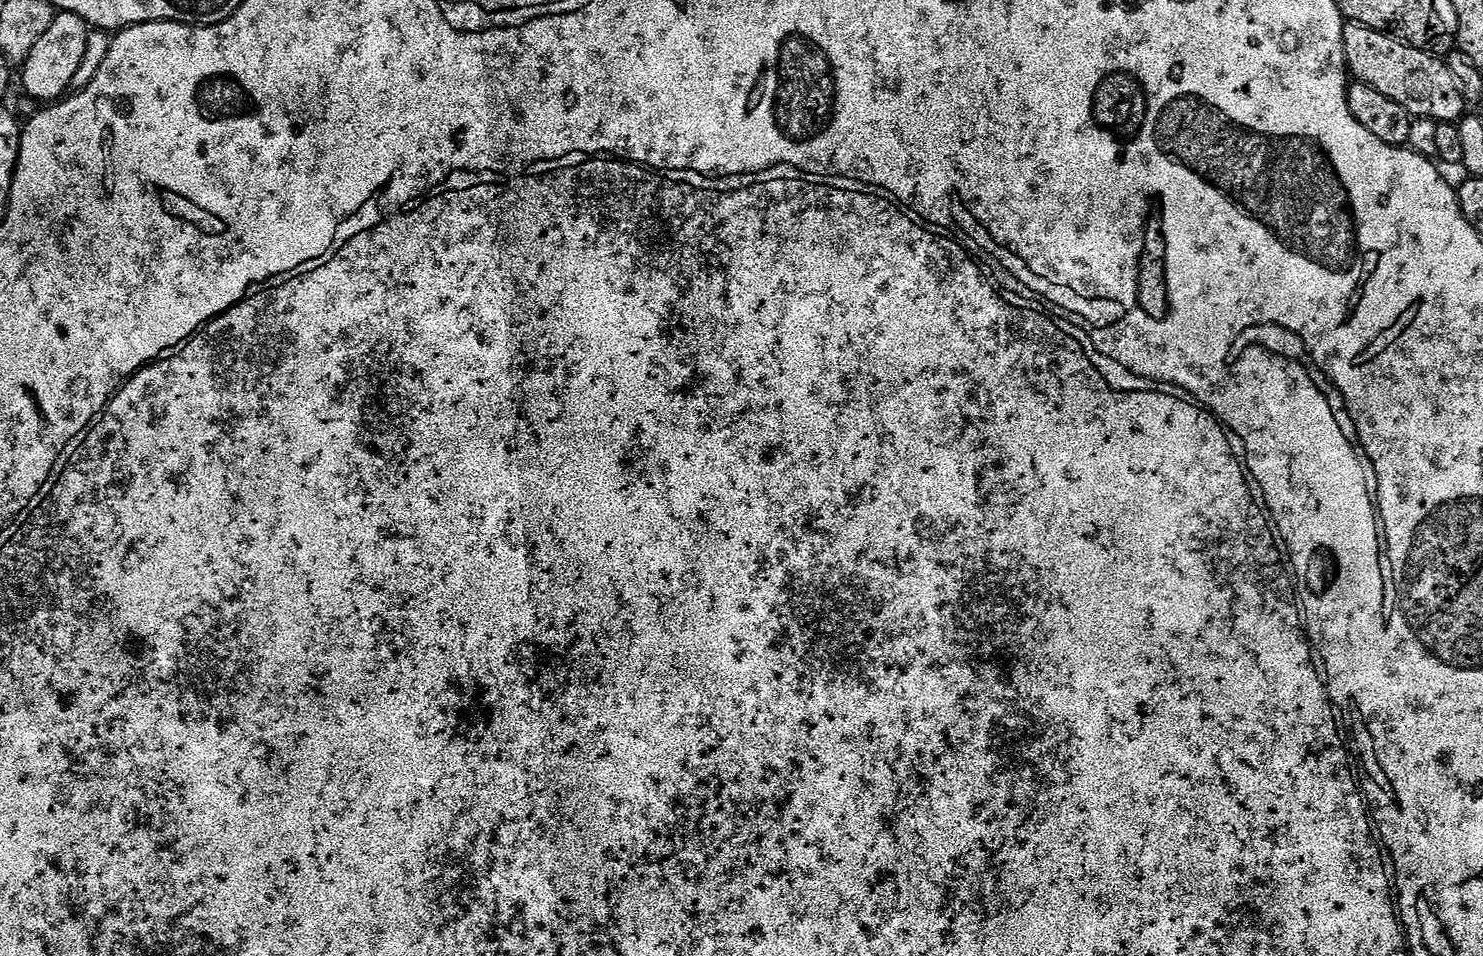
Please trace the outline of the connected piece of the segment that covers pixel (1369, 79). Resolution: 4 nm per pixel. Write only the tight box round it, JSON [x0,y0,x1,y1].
[1344,22,1466,122]

